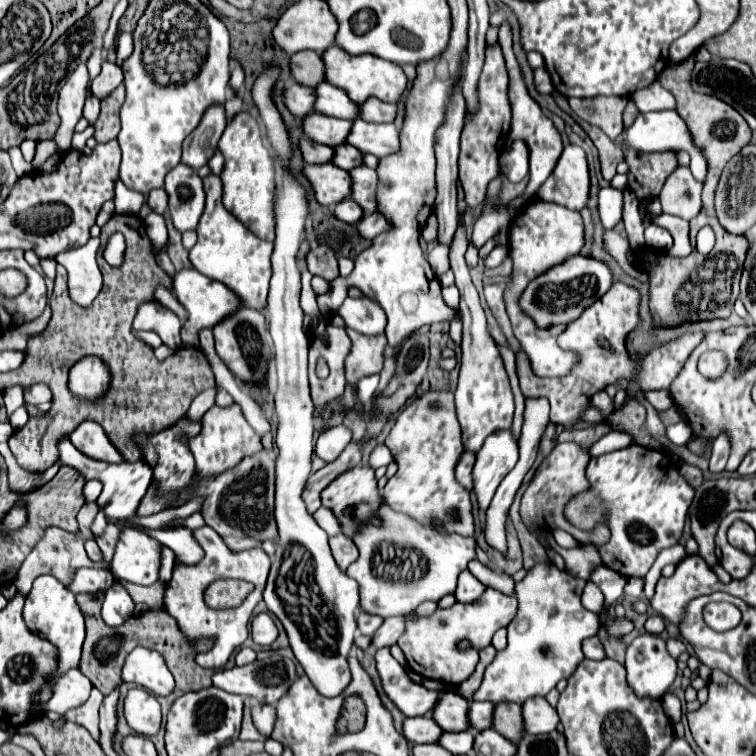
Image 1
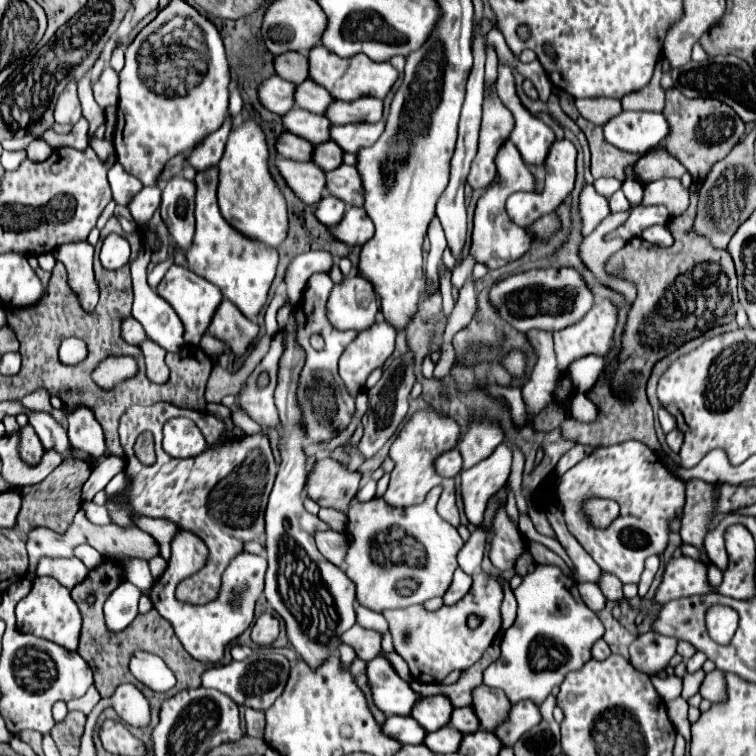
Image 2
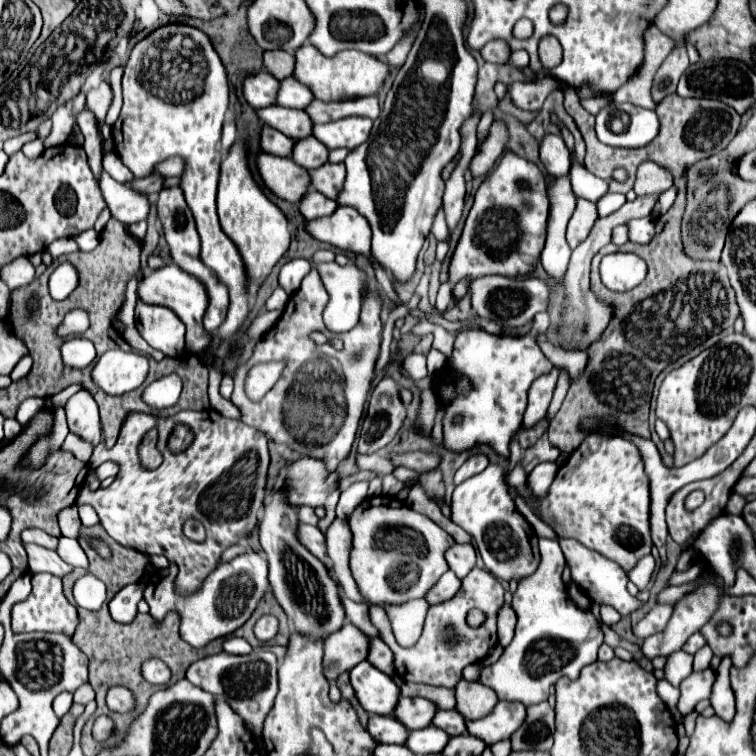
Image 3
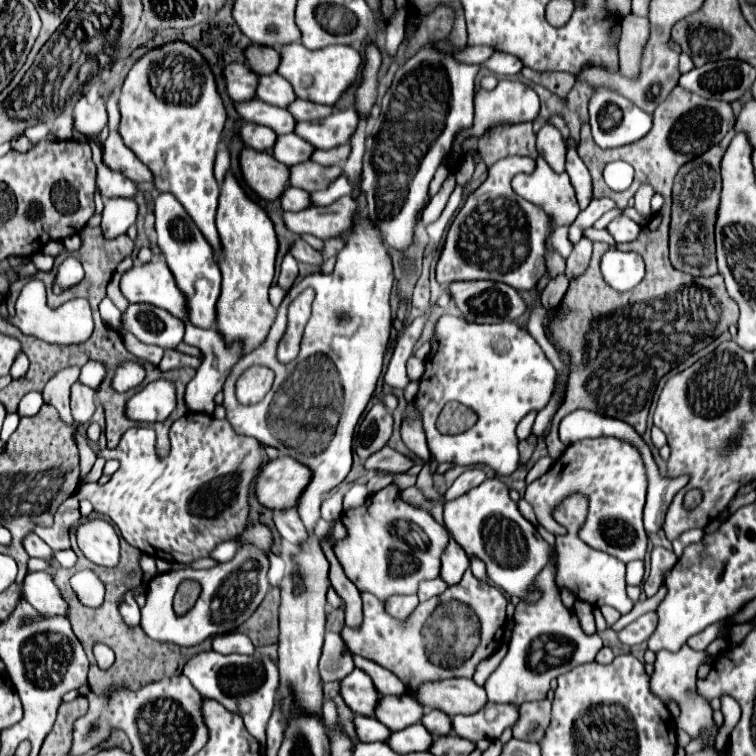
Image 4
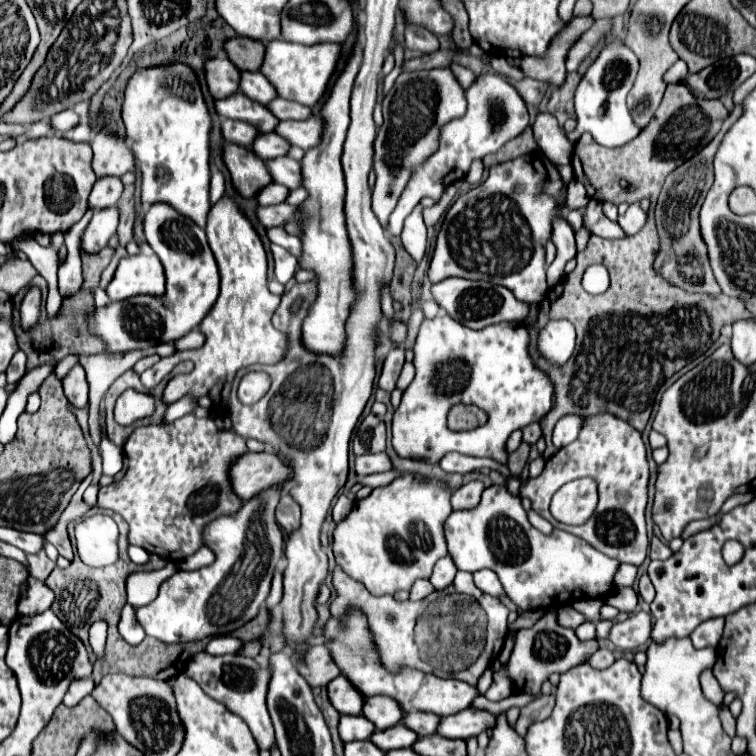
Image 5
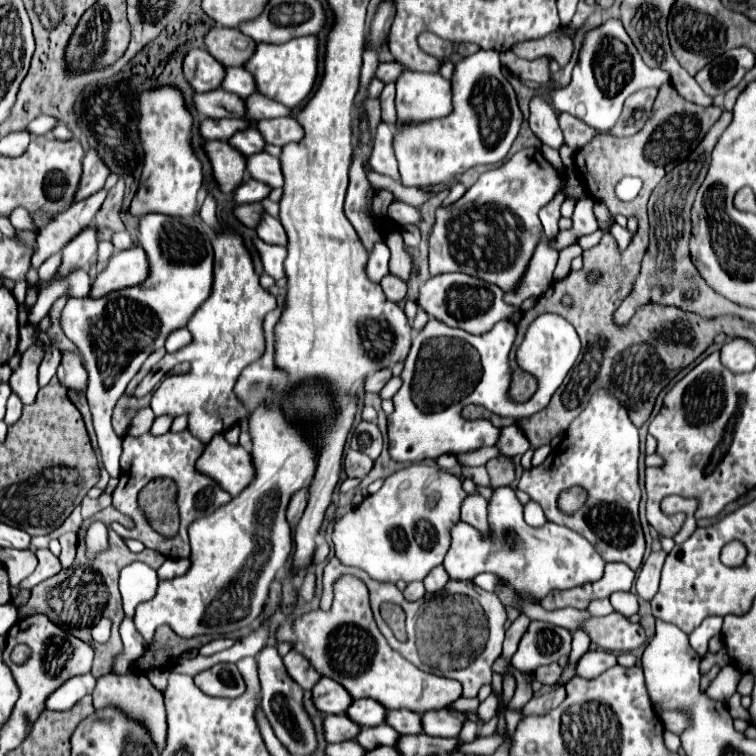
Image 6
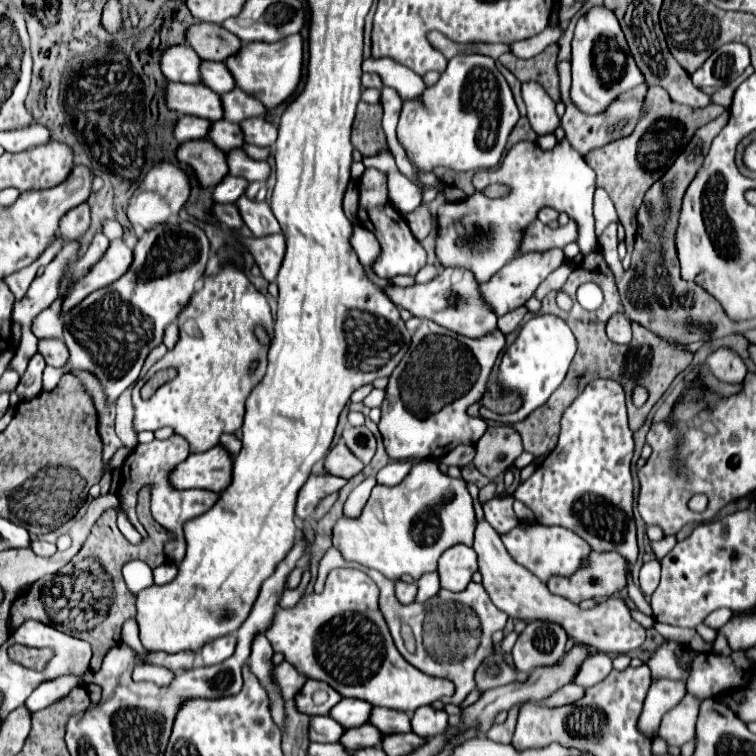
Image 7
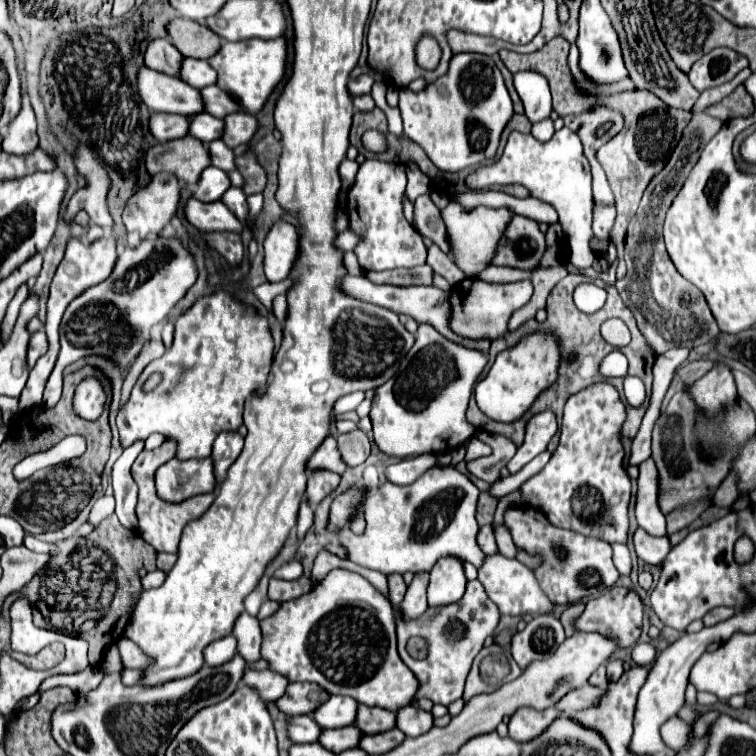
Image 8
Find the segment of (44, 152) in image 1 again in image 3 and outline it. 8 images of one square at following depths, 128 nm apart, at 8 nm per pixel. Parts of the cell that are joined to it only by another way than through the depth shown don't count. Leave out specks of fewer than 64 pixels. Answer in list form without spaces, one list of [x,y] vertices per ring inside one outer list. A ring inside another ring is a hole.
[[[34,140],[34,142],[28,142],[24,148],[22,148],[22,152],[28,156],[28,158],[38,158],[38,156],[42,156],[42,152],[46,150],[46,146],[44,146],[44,140]]]

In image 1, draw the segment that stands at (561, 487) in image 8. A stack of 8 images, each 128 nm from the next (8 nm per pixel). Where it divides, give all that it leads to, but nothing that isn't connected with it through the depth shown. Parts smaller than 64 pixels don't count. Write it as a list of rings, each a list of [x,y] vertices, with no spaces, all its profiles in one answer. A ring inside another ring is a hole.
[[[640,444],[592,458],[586,478],[590,488],[568,500],[564,508],[566,520],[586,532],[594,530],[596,524],[606,524],[612,538],[600,546],[604,564],[622,576],[644,578],[656,556],[680,540],[694,488],[664,454]]]

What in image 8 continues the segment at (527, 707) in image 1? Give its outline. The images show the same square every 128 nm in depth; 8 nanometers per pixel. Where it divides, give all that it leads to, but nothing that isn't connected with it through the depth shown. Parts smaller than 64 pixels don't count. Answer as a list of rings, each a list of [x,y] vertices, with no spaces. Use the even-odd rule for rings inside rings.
[[[410,704],[406,708],[400,708],[396,716],[398,716],[396,718],[396,728],[400,728],[410,738],[422,736],[434,726],[432,712],[422,710],[418,704]]]

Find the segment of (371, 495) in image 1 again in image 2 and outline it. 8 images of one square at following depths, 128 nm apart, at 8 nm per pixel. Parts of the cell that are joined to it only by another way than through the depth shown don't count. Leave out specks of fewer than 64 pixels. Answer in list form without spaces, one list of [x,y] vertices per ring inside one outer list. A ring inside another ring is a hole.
[[[332,458],[318,460],[314,468],[316,470],[308,480],[308,496],[318,502],[318,506],[348,512],[360,490],[362,474],[348,470],[344,464]]]

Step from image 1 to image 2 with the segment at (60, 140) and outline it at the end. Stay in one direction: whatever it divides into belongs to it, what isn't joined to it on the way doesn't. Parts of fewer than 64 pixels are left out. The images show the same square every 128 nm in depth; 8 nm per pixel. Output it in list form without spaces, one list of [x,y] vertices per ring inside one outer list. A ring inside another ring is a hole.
[[[70,80],[58,98],[54,118],[58,124],[76,124],[80,116],[82,116],[82,108],[78,100],[78,84],[76,80]]]

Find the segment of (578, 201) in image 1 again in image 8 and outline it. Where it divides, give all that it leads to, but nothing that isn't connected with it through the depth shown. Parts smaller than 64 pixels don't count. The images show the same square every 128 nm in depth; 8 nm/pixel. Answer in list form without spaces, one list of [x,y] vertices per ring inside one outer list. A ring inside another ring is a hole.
[[[518,72],[514,74],[514,86],[532,124],[550,118],[552,98],[544,76],[540,76],[538,72]]]

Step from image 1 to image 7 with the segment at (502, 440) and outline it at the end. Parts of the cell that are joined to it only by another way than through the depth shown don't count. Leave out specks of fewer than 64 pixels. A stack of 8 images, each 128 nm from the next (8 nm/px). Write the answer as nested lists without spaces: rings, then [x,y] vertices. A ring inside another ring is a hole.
[[[518,522],[510,532],[502,534],[502,542],[508,550],[508,554],[524,568],[528,568],[534,576],[538,576],[544,584],[552,576],[562,576],[570,578],[572,572],[578,572],[584,562],[588,560],[592,548],[576,534],[570,532],[568,528],[562,526],[544,526],[544,524],[524,524]],[[464,544],[448,548],[438,560],[438,572],[442,588],[452,592],[464,590],[472,580],[472,574],[478,572],[478,556],[474,548]]]

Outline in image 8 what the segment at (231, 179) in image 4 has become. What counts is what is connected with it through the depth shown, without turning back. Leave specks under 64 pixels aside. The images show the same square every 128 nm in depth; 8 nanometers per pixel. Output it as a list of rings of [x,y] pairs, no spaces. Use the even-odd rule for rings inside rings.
[[[222,290],[198,298],[176,320],[172,348],[144,368],[128,404],[120,410],[116,422],[122,446],[126,448],[136,440],[146,440],[152,432],[160,432],[178,440],[180,460],[210,456],[214,438],[220,432],[242,426],[244,400],[264,384],[272,360],[274,340],[266,316]],[[174,370],[180,370],[176,380]],[[154,372],[162,372],[164,386],[142,392],[142,384]]]

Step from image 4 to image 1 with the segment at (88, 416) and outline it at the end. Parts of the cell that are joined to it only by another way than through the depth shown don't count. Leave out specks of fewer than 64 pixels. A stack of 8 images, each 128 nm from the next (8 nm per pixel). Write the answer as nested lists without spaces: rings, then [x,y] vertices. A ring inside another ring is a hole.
[[[90,420],[80,424],[70,434],[70,442],[80,452],[84,452],[86,456],[90,456],[94,460],[104,460],[104,462],[110,462],[110,464],[122,464],[122,460],[124,460],[120,450],[110,442],[104,428],[96,422],[90,422]]]

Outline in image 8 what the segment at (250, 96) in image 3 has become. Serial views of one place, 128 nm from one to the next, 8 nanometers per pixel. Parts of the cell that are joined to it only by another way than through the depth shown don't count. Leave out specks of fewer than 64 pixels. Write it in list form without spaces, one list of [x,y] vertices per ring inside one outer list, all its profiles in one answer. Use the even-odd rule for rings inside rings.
[[[158,38],[154,42],[148,44],[144,62],[148,68],[168,74],[168,76],[180,76],[180,64],[182,64],[184,56],[178,52],[178,48],[166,40],[166,38]]]

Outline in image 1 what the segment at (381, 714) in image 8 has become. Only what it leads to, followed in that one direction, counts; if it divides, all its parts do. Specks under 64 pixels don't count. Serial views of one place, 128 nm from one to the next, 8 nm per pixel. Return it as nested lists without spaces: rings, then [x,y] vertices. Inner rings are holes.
[[[470,702],[468,716],[472,720],[474,730],[486,730],[492,726],[492,712],[494,712],[494,702]]]

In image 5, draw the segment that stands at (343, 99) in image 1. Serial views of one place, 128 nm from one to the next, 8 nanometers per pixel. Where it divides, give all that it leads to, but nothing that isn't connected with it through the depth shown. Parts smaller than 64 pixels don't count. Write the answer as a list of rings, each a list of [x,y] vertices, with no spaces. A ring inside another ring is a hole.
[[[242,72],[240,90],[250,100],[256,100],[260,104],[270,104],[272,100],[278,98],[276,88],[270,84],[270,80],[262,72]]]

